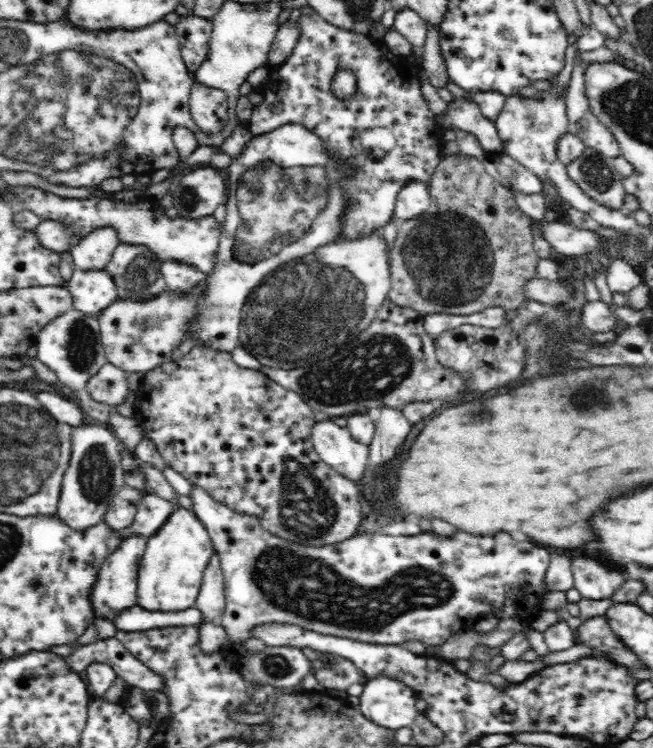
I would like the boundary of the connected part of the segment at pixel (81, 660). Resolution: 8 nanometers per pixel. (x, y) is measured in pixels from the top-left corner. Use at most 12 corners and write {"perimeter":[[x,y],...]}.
{"perimeter":[[116,637],[65,657],[77,673],[91,662],[110,665],[128,685],[160,691],[162,678]]}

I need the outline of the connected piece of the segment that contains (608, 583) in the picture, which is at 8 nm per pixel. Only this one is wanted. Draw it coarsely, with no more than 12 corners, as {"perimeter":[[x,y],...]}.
{"perimeter":[[574,558],[574,586],[608,600],[624,574],[594,558]]}

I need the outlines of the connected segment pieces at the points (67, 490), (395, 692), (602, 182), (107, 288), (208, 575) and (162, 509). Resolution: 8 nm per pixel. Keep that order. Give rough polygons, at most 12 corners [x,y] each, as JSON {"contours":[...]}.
{"contours":[[[105,424],[72,427],[56,514],[83,531],[125,485]],[[380,676],[363,686],[358,708],[378,726],[410,727],[418,696]],[[592,147],[566,165],[586,196],[622,210],[623,176]],[[75,267],[73,309],[93,318],[118,298],[104,268]],[[218,553],[203,572],[194,606],[202,623],[225,611],[224,575]],[[144,492],[124,536],[146,539],[172,514],[174,503]]]}

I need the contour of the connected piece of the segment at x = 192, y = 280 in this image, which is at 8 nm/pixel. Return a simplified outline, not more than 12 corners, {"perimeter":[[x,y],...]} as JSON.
{"perimeter":[[162,261],[168,291],[190,291],[207,274],[180,261]]}

